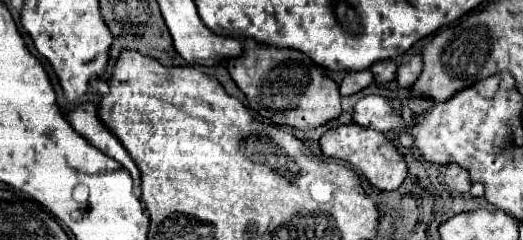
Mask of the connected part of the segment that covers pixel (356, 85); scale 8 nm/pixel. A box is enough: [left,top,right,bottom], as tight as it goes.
[339,69,373,95]

